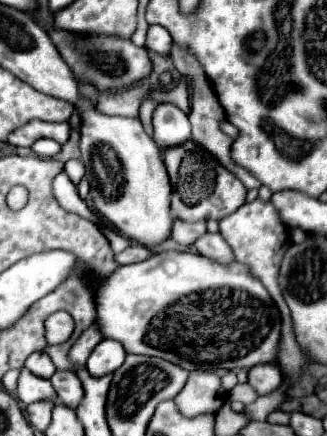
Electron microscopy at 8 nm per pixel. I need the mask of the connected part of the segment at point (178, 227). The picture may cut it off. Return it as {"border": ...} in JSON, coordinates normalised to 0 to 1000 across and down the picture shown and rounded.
{"border":[[[532,505],[526,518],[526,546],[550,560],[550,564],[593,564],[593,546],[606,546],[606,537],[630,537],[630,509],[593,509],[593,514],[569,514],[557,505]]]}

